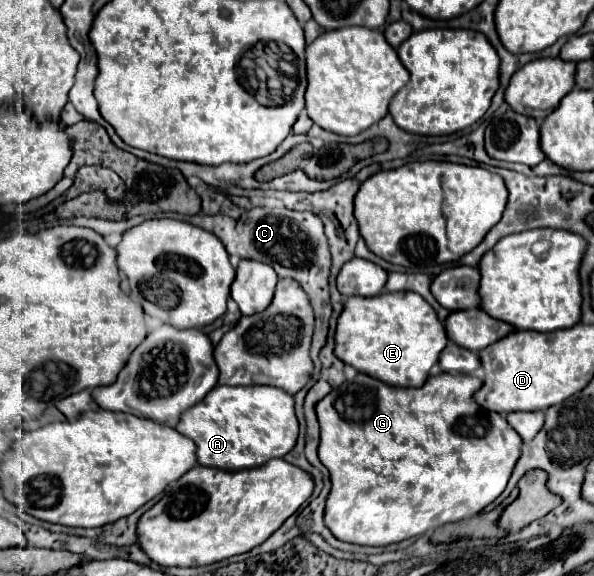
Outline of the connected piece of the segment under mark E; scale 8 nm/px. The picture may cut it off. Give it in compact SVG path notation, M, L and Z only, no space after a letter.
M385 292L373 298L347 298L335 328L335 356L357 372L369 374L389 386L423 386L447 334L435 310L415 292Z

